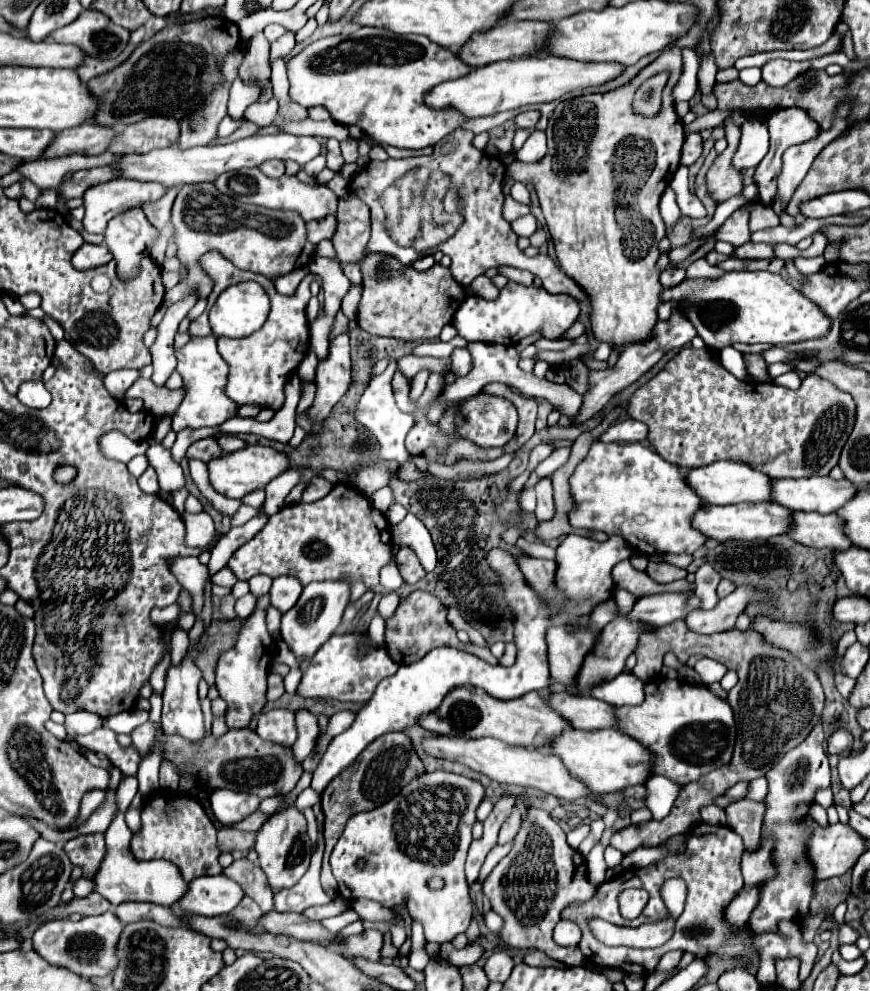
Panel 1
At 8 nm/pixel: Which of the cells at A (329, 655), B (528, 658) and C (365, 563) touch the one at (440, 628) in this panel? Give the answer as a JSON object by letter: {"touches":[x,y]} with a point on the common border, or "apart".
{"A":{"touches":[390,657]},"B":{"touches":[452,648]},"C":"apart"}

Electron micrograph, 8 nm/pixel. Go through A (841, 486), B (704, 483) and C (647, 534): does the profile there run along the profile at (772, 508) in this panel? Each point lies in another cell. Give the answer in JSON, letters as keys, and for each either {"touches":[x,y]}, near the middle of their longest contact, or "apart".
{"A":{"touches":[784,505]},"B":{"touches":[738,504]},"C":{"touches":[696,527]}}

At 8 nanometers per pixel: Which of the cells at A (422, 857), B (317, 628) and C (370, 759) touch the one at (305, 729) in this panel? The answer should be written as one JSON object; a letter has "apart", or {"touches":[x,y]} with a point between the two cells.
{"A":"apart","B":"apart","C":"apart"}

